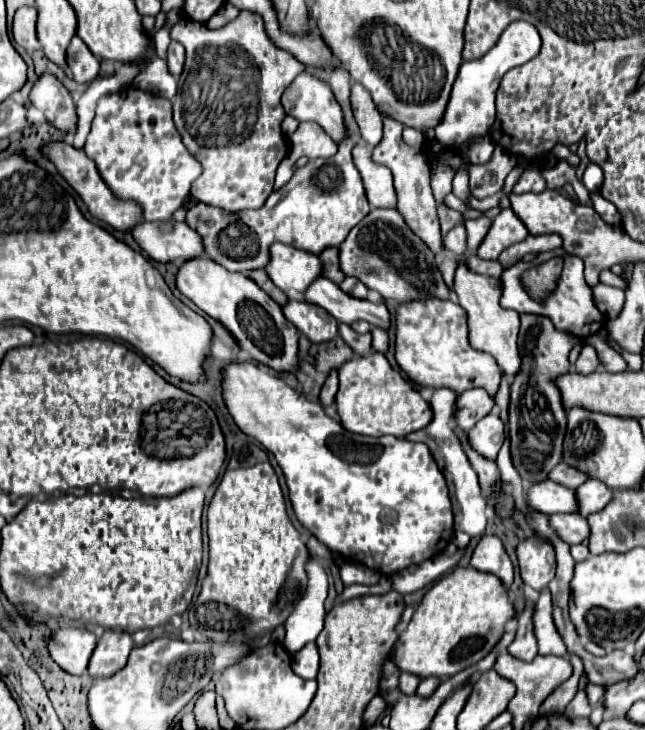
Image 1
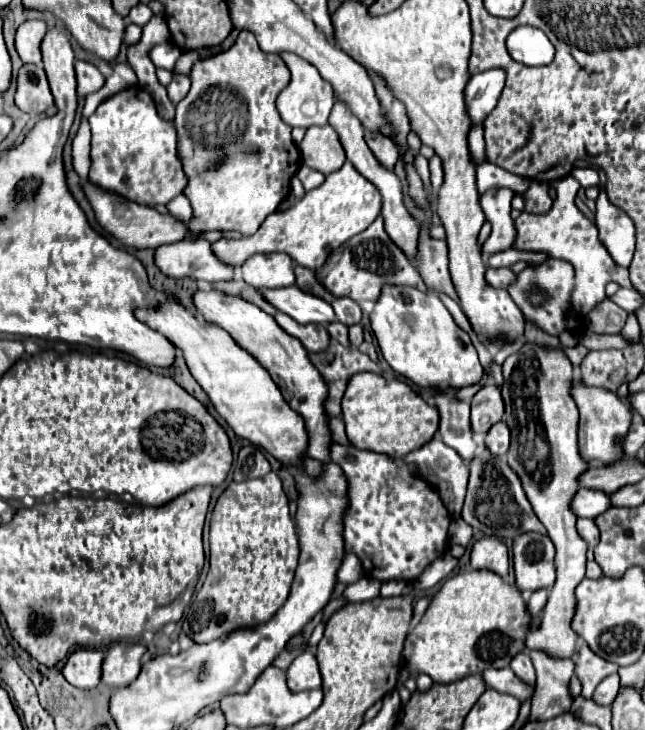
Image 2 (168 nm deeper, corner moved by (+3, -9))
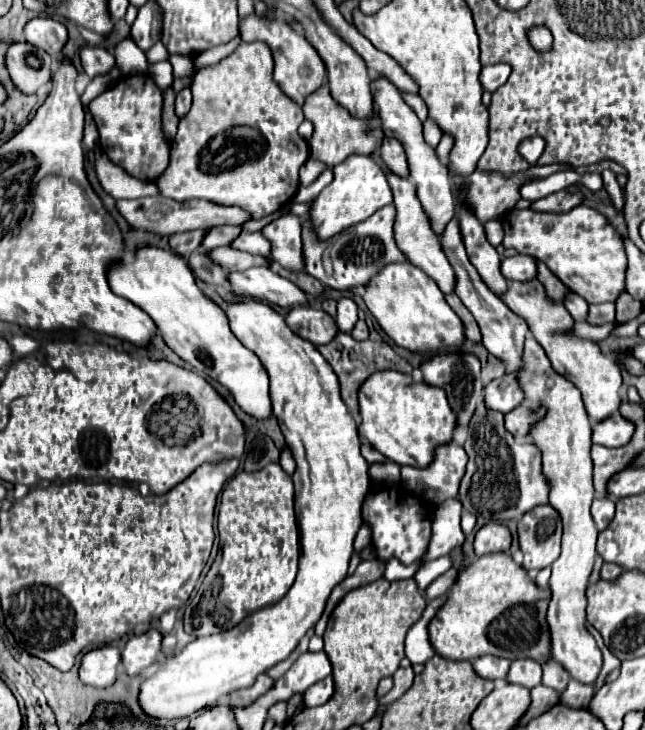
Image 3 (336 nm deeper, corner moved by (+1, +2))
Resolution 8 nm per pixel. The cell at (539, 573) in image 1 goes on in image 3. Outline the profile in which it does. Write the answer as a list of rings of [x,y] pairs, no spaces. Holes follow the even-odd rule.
[[[547,504],[529,510],[517,526],[525,570],[543,570],[559,556],[561,518]]]

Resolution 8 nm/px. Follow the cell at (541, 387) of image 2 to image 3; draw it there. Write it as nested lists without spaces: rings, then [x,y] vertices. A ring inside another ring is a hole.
[[[527,338],[523,350],[523,364],[517,372],[519,386],[525,394],[523,404],[537,412],[545,408],[545,416],[533,422],[527,442],[535,444],[541,452],[543,476],[549,484],[549,504],[557,510],[563,522],[563,544],[561,556],[551,564],[551,602],[547,610],[547,626],[551,636],[551,654],[561,666],[569,672],[571,678],[593,684],[599,670],[601,670],[601,652],[595,644],[595,638],[585,628],[585,588],[587,580],[593,572],[593,558],[595,558],[595,542],[597,542],[597,528],[589,514],[593,502],[593,462],[591,462],[591,420],[583,408],[581,392],[563,376],[553,372],[549,358],[545,356],[543,348],[537,340]]]

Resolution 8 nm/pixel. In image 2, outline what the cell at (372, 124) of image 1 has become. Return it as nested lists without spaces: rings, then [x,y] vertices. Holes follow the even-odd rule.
[[[367,131],[365,141],[367,141],[369,149],[373,151],[373,155],[377,157],[377,161],[379,161],[385,169],[393,171],[393,167],[395,167],[395,163],[397,163],[397,159],[399,159],[399,151],[397,151],[395,143],[393,143],[391,139],[387,139],[387,137],[379,135],[379,133],[371,133],[371,131]]]

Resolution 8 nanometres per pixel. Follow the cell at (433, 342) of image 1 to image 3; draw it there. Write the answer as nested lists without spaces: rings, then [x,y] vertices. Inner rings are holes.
[[[411,262],[389,264],[365,286],[363,300],[383,332],[413,354],[439,354],[461,348],[467,340],[465,324],[445,302],[437,284]]]

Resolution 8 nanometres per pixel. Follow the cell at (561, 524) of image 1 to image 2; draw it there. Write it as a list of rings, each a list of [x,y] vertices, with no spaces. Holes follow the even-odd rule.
[[[579,519],[577,521],[577,529],[579,529],[579,535],[591,547],[595,547],[599,543],[599,527],[595,527],[595,519]]]

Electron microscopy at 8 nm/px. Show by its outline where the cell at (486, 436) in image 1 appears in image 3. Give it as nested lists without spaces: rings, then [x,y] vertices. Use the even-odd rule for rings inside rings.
[[[517,406],[505,414],[505,430],[517,436],[519,442],[525,440],[525,432],[529,430],[529,424],[533,424],[533,416],[529,416],[525,406]]]

